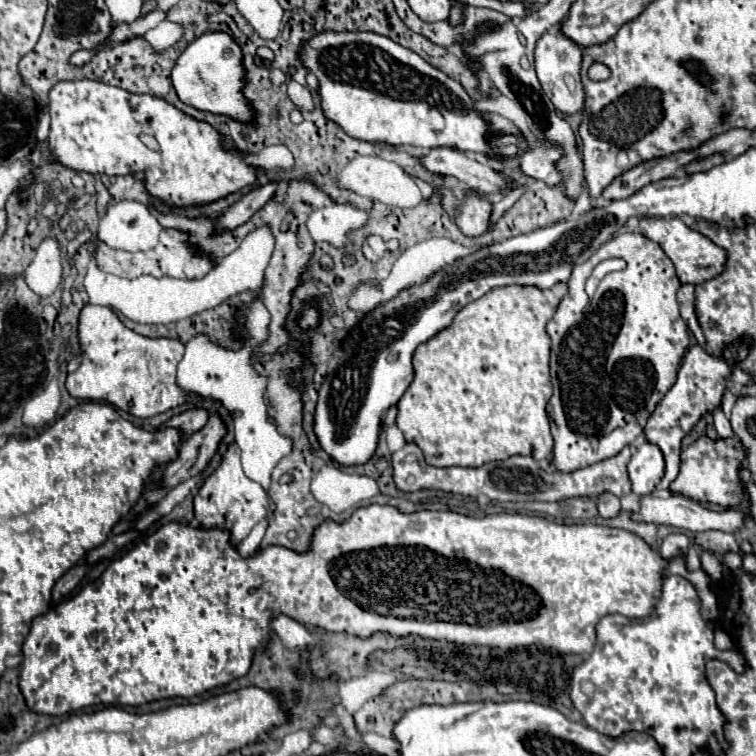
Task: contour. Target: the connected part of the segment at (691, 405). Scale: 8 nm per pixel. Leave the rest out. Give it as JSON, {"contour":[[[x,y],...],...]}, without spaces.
{"contour":[[[740,341],[738,347],[730,345],[722,357],[712,357],[698,345],[690,347],[684,355],[682,367],[678,371],[676,383],[668,389],[668,393],[662,397],[662,401],[656,405],[654,413],[648,417],[648,423],[644,427],[644,437],[648,443],[658,445],[658,449],[664,455],[666,471],[662,481],[658,483],[658,489],[668,489],[668,485],[674,481],[674,475],[678,475],[680,467],[680,449],[682,449],[682,437],[690,433],[690,429],[698,423],[698,419],[706,411],[714,411],[720,405],[720,399],[726,391],[726,377],[732,371],[732,363],[738,359],[744,359],[748,351],[748,341]]]}

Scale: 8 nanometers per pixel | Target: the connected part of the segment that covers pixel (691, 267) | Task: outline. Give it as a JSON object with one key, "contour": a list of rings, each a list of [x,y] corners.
{"contour":[[[678,217],[642,219],[640,229],[642,229],[644,237],[658,243],[664,249],[664,253],[670,257],[670,261],[676,267],[676,275],[678,275],[680,283],[696,285],[696,283],[702,283],[706,279],[712,279],[714,275],[722,273],[722,267],[724,267],[724,261],[726,261],[726,251],[722,251],[722,247],[714,245],[702,233],[692,231],[690,227],[686,227]]]}

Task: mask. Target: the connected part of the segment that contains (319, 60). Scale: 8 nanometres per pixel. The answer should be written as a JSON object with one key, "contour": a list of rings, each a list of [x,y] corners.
{"contour":[[[322,31],[312,35],[310,39],[302,41],[298,59],[302,67],[308,73],[314,73],[318,79],[318,95],[322,101],[324,115],[340,125],[348,135],[354,135],[362,141],[372,143],[404,143],[404,145],[416,145],[416,147],[460,147],[464,151],[476,151],[488,155],[490,151],[502,153],[506,157],[516,157],[522,171],[534,179],[544,181],[546,185],[558,185],[562,181],[562,175],[558,175],[558,169],[554,163],[560,159],[562,149],[560,147],[546,147],[546,143],[540,143],[538,149],[530,149],[514,135],[494,137],[490,143],[484,139],[486,133],[486,121],[484,113],[474,111],[474,101],[466,95],[462,85],[436,67],[430,67],[420,55],[414,55],[414,51],[406,51],[406,47],[394,43],[390,37],[372,33],[372,31]]]}

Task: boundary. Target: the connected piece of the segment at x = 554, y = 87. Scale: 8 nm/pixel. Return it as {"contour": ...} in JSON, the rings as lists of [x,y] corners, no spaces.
{"contour":[[[544,33],[536,41],[536,73],[544,93],[550,97],[554,107],[562,113],[576,113],[584,107],[584,89],[580,83],[580,61],[582,49],[574,47],[570,39],[562,39],[558,33]]]}

